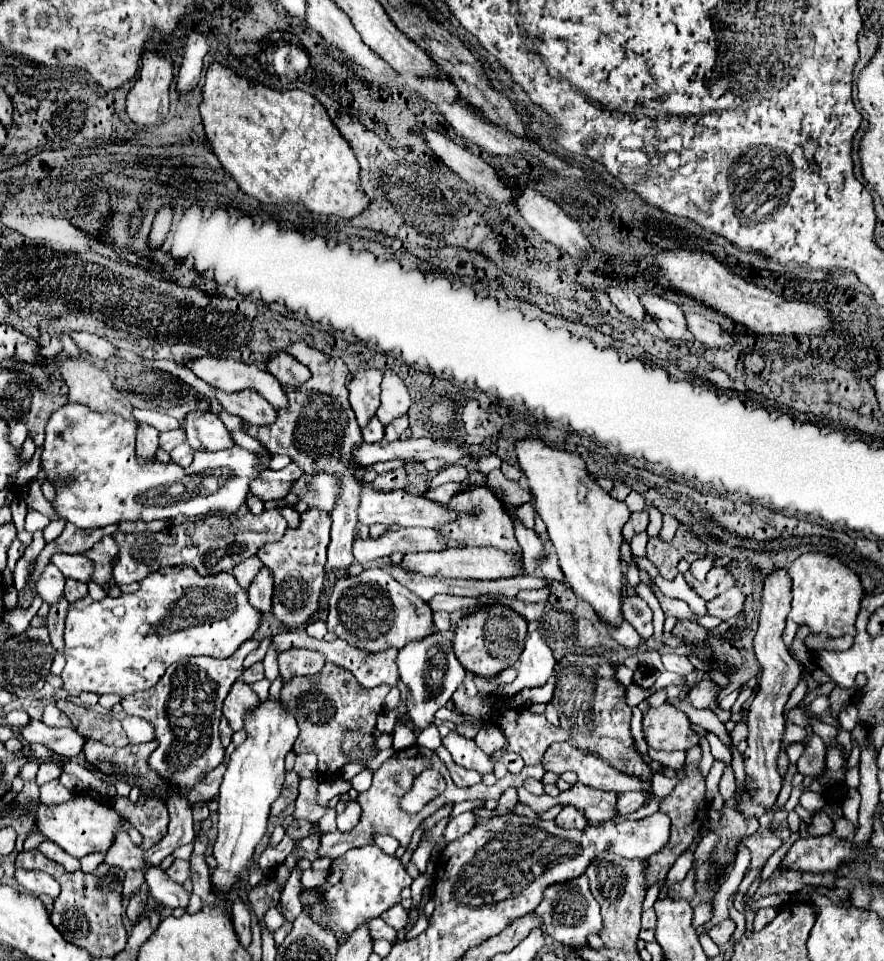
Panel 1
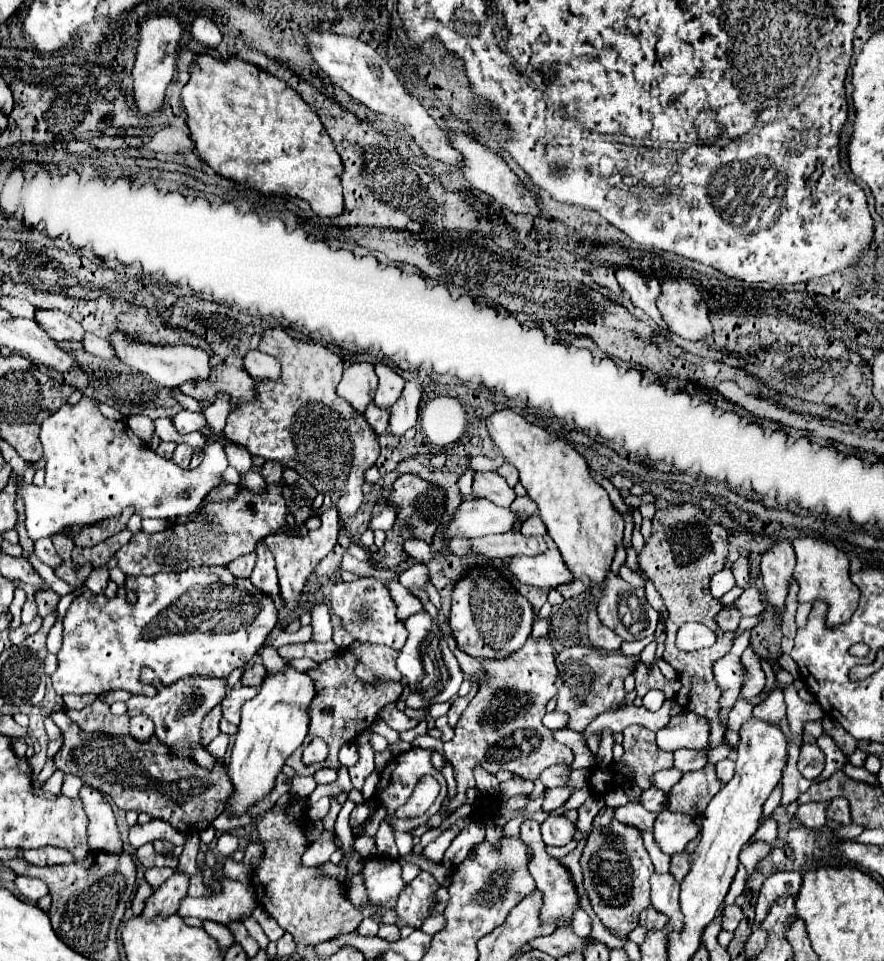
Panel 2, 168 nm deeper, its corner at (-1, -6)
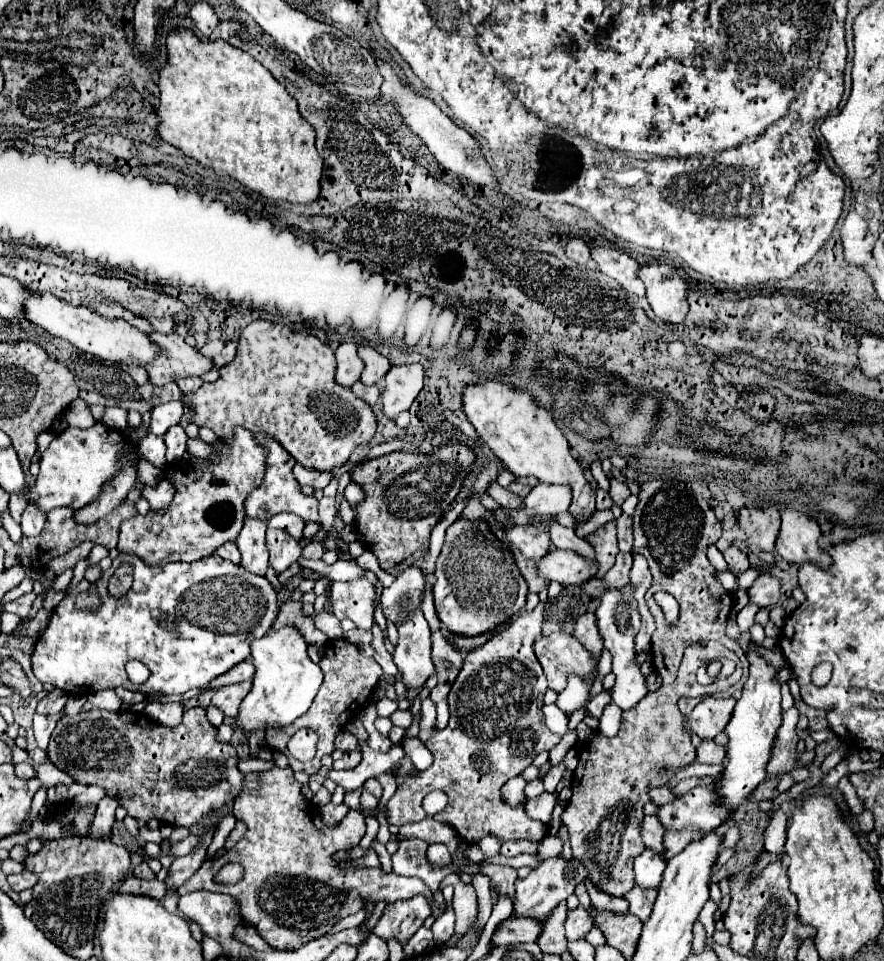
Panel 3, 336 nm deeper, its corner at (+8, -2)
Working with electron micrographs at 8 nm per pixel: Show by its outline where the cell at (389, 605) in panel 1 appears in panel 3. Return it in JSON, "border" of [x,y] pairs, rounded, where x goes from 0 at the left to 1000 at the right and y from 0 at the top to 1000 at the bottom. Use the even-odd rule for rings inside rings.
{"border":[[[398,602],[398,605],[378,605],[373,607],[373,625],[378,630],[378,640],[382,644],[396,644],[403,648],[405,655],[421,655],[423,650],[423,609],[416,602]]]}

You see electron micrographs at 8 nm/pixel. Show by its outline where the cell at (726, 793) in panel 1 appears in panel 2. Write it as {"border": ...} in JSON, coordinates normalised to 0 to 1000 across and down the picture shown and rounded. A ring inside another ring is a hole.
{"border":[[[818,790],[811,794],[811,811],[816,813],[816,817],[822,817],[825,811],[829,809],[831,802],[831,794],[827,790]]]}

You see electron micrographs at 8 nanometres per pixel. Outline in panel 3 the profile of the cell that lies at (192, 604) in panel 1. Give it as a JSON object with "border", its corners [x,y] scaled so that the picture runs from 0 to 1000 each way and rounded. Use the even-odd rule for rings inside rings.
{"border":[[[137,575],[127,584],[124,592],[115,594],[115,600],[111,602],[115,632],[109,638],[84,634],[84,623],[88,615],[97,615],[100,611],[102,605],[93,602],[84,613],[77,615],[75,623],[61,634],[52,657],[41,665],[36,680],[36,696],[43,709],[57,711],[79,723],[102,723],[115,717],[131,715],[158,719],[165,723],[172,723],[176,719],[195,723],[210,721],[219,715],[233,715],[240,707],[274,690],[283,682],[283,669],[301,661],[314,640],[312,615],[308,613],[303,602],[294,598],[283,598],[274,588],[253,584],[247,578],[238,578],[217,586],[201,584],[188,588],[165,588],[154,578]],[[140,587],[152,588],[152,605],[143,619],[129,623],[120,613],[122,602],[127,594]],[[147,686],[161,688],[170,698],[170,704],[161,713],[147,711],[143,702],[140,692]]]}

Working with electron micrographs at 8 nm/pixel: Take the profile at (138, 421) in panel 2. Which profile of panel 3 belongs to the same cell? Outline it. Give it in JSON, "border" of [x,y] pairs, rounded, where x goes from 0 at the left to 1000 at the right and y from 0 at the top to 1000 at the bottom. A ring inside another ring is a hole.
{"border":[[[120,424],[113,440],[129,446],[129,448],[136,448],[136,446],[140,446],[145,442],[143,440],[143,428],[136,426],[136,424]]]}

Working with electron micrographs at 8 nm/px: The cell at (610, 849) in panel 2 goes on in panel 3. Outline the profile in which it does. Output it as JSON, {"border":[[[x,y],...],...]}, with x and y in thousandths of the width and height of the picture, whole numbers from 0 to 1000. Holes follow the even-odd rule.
{"border":[[[785,667],[774,675],[774,684],[767,696],[767,704],[758,715],[747,715],[740,721],[733,721],[717,738],[704,742],[704,754],[697,767],[686,767],[681,763],[672,765],[667,771],[663,771],[656,781],[656,794],[649,802],[647,811],[647,829],[636,846],[636,856],[643,861],[645,867],[645,879],[649,892],[656,892],[656,896],[667,904],[667,917],[697,933],[706,933],[715,921],[717,921],[717,906],[715,906],[715,894],[722,892],[729,886],[729,877],[724,871],[724,861],[729,852],[729,838],[735,834],[733,823],[740,819],[749,819],[758,813],[758,806],[762,802],[778,798],[787,790],[787,779],[781,771],[781,763],[774,759],[774,744],[767,740],[767,727],[771,724],[790,725],[809,723],[818,720],[835,711],[839,704],[839,690],[837,686],[821,675],[812,667]],[[814,684],[833,688],[830,700],[819,707],[811,707],[805,712],[795,714],[787,709],[787,696],[794,692],[801,692]]]}

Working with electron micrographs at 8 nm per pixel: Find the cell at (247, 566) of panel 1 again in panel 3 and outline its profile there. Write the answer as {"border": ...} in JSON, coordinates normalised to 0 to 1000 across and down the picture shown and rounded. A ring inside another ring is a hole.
{"border":[[[253,565],[251,569],[247,569],[244,578],[249,578],[251,582],[262,584],[262,586],[267,586],[267,588],[271,586],[271,578],[269,578],[269,569],[267,569],[267,565]]]}

